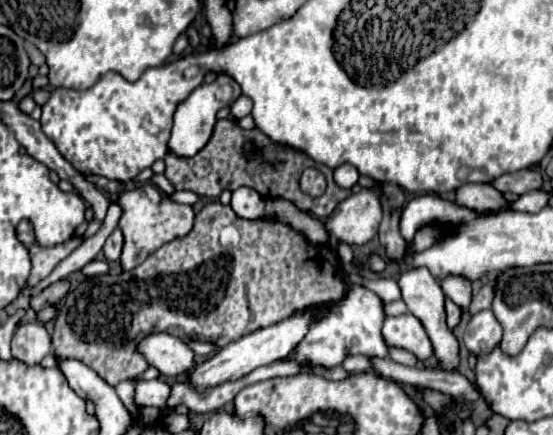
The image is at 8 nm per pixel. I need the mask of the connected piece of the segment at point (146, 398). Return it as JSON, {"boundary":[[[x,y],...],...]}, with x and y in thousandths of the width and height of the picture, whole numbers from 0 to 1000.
{"boundary":[[[248,874],[244,883],[244,929],[248,933],[280,933],[298,943],[298,952],[309,952],[298,938],[298,920],[306,915],[309,892],[291,874]]]}

